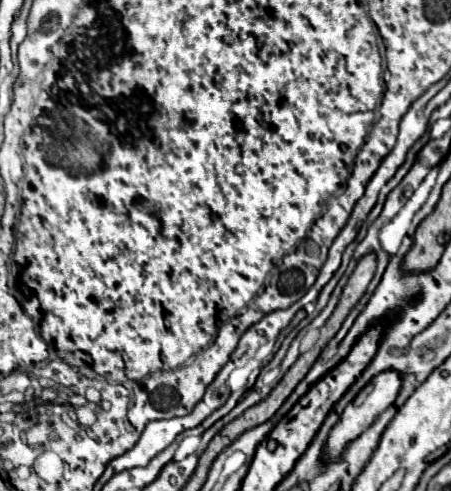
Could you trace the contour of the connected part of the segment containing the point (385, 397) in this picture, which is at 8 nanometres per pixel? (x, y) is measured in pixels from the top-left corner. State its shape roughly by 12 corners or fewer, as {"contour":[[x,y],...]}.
{"contour":[[399,371],[375,375],[371,391],[345,407],[323,459],[337,461],[347,443],[373,425],[401,389]]}

